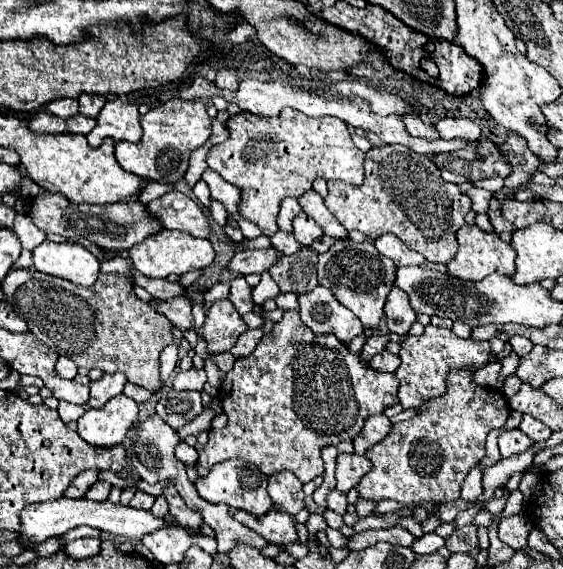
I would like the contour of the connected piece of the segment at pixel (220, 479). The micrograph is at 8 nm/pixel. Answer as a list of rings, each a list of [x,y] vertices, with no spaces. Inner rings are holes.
[[[226,460],[226,462],[218,462],[216,466],[210,468],[208,476],[204,478],[198,478],[196,480],[196,490],[198,494],[208,500],[208,502],[226,502],[230,504],[232,508],[240,508],[240,510],[246,510],[246,512],[252,512],[256,516],[260,514],[266,514],[270,508],[272,508],[272,502],[270,502],[270,496],[266,492],[266,486],[268,486],[268,478],[264,474],[264,480],[260,476],[260,470],[250,464],[250,462],[242,462],[242,460]]]

